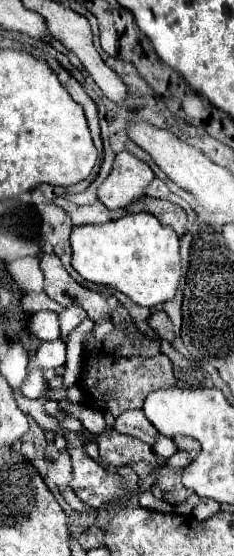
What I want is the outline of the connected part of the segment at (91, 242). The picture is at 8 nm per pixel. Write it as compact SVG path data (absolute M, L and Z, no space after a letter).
M128 213L104 225L74 227L70 243L72 267L86 281L110 285L138 305L156 307L170 301L178 291L182 279L180 239L170 227L162 227L150 213Z

